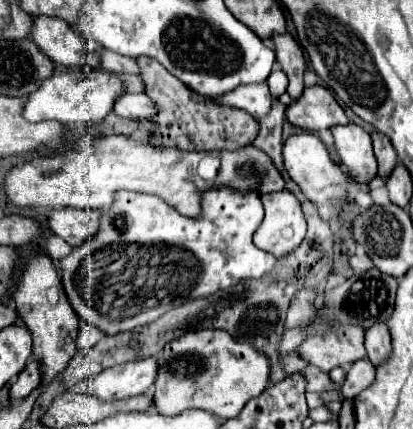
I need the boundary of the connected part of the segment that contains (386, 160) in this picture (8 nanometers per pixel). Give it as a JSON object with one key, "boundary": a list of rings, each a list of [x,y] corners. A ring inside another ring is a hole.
{"boundary":[[[373,131],[371,139],[373,139],[375,157],[377,157],[377,163],[379,163],[379,175],[387,177],[393,171],[393,167],[397,165],[397,153],[395,153],[387,135],[383,135],[379,131]]]}

